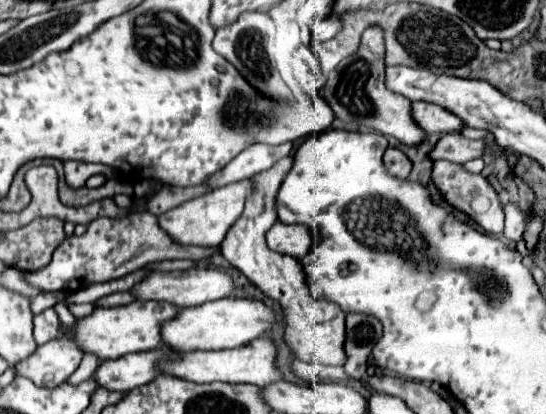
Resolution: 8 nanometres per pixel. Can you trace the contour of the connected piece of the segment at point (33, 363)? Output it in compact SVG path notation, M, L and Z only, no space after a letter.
M51 340L39 346L27 360L17 364L17 374L31 378L35 384L53 388L63 384L83 358L81 348L73 340Z

